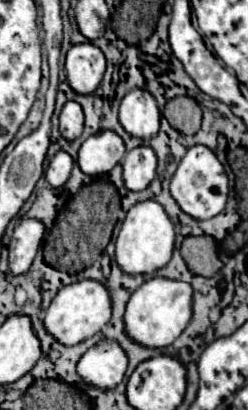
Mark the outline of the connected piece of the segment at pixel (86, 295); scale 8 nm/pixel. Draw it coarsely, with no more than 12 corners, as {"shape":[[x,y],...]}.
{"shape":[[95,280],[59,290],[43,326],[75,346],[111,318],[109,290]]}

